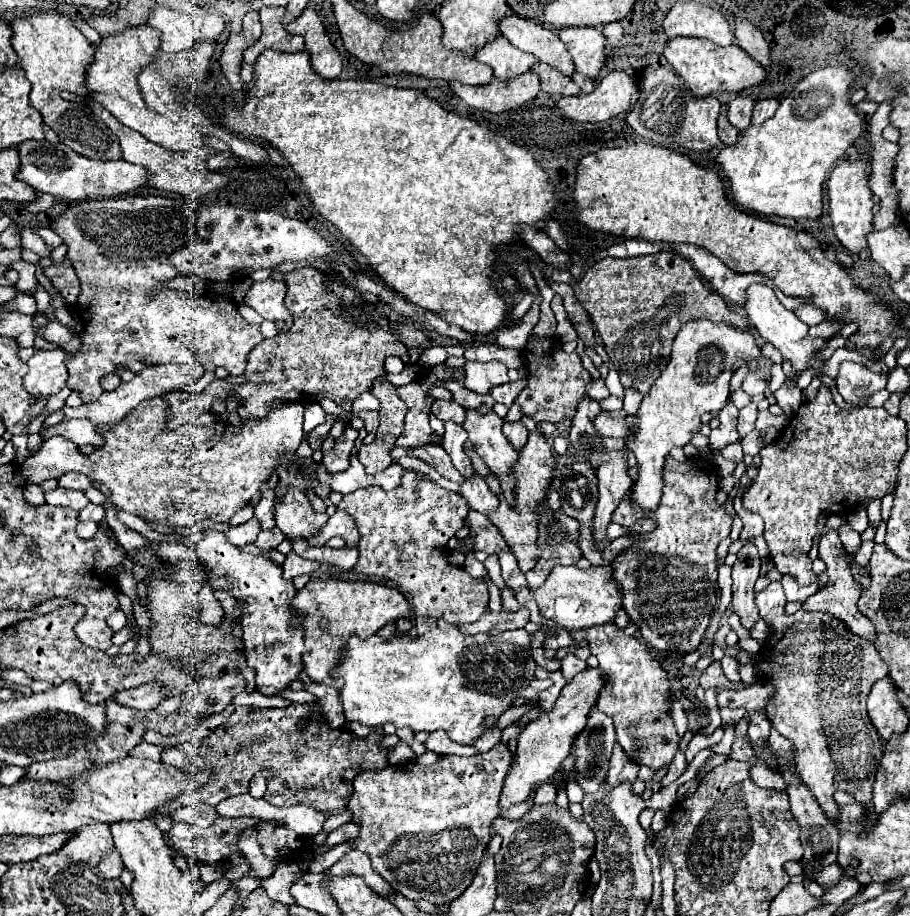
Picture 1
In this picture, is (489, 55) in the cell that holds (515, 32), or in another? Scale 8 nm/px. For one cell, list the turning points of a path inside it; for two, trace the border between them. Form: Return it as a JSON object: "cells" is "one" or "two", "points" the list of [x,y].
{"cells":"two","points":[[502,35],[515,48],[520,48],[523,52],[535,55],[540,60],[540,63]]}

